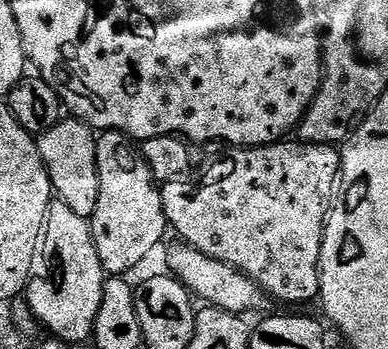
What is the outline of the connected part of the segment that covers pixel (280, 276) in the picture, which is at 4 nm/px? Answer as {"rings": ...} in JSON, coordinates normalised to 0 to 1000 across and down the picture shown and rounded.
{"rings":[[[753,404],[698,410],[691,421],[598,421],[580,430],[588,436],[549,479],[528,484],[518,513],[497,510],[492,519],[420,527],[412,562],[423,590],[423,619],[433,625],[436,653],[446,665],[454,659],[474,682],[466,688],[482,705],[613,771],[626,788],[644,794],[644,805],[655,805],[693,860],[714,857],[722,868],[794,868],[802,857],[807,865],[825,840],[825,728],[835,688],[835,642],[845,636],[845,610],[856,602],[861,562],[871,547],[879,436],[863,418],[840,410],[742,407]]]}

